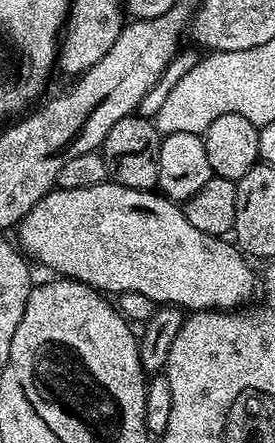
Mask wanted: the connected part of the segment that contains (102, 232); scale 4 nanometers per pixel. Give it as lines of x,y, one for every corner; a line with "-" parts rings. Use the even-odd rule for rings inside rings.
113,180
92,188
51,190
32,208
32,212
28,212
28,216
22,218
16,233
17,245
31,259
34,257
40,265
55,270
55,275
82,282
110,296
140,292
159,307
172,306
186,312
197,312
212,309
233,311
249,303
246,301
253,296
254,286
256,294
256,270
254,274
247,255
233,241
225,237
214,238
208,232
200,232
200,228
192,228
185,209
161,193
128,188

